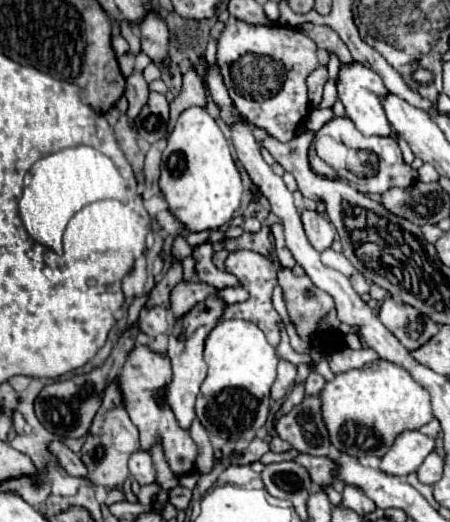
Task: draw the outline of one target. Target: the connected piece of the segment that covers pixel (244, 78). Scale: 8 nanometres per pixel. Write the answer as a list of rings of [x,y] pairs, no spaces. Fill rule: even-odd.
[[[229,20],[217,42],[217,64],[235,108],[247,122],[269,132],[275,140],[289,142],[311,110],[305,80],[319,68],[317,44],[293,28],[253,26],[243,20]]]

